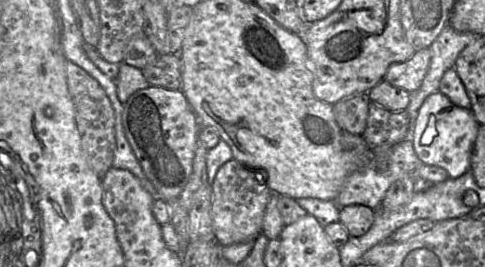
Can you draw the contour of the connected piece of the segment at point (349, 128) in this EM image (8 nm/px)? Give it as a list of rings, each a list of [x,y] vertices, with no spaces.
[[[368,92],[335,103],[334,115],[340,128],[354,135],[362,135],[367,125],[370,103]]]

